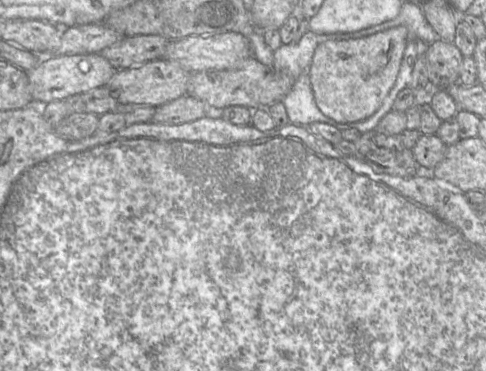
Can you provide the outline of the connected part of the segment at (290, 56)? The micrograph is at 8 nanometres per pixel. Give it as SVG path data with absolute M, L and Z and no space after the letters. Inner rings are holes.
M308 31L296 43L282 43L278 49L273 51L273 68L281 73L291 75L294 79L297 79L303 73L309 73L314 50L320 43L327 40L329 40L329 35Z

